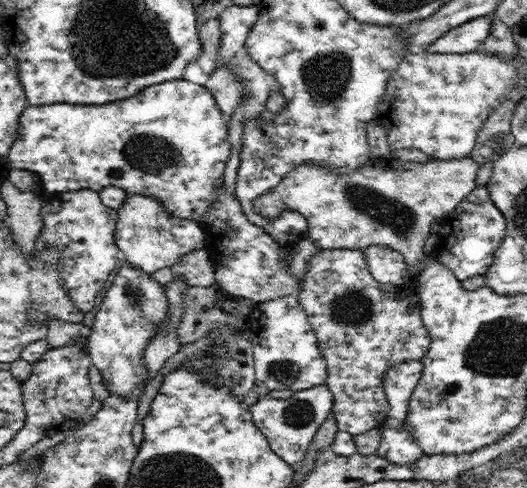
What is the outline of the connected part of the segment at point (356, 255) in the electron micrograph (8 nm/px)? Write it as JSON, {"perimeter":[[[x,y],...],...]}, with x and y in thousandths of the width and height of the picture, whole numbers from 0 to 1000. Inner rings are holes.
{"perimeter":[[[609,510],[607,516],[596,520],[596,529],[588,533],[588,549],[573,572],[573,590],[569,590],[567,621],[577,633],[583,656],[588,660],[590,672],[600,682],[605,715],[611,719],[615,738],[620,742],[620,791],[632,809],[632,846],[639,861],[643,881],[662,885],[670,893],[691,889],[710,877],[719,877],[719,871],[736,857],[736,840],[740,826],[731,814],[729,797],[729,766],[736,754],[770,742],[774,738],[799,738],[812,721],[814,705],[818,703],[816,686],[801,662],[801,645],[797,645],[799,629],[793,621],[793,611],[753,611],[746,605],[746,594],[740,588],[727,588],[708,568],[693,537],[691,514],[683,510]]]}

